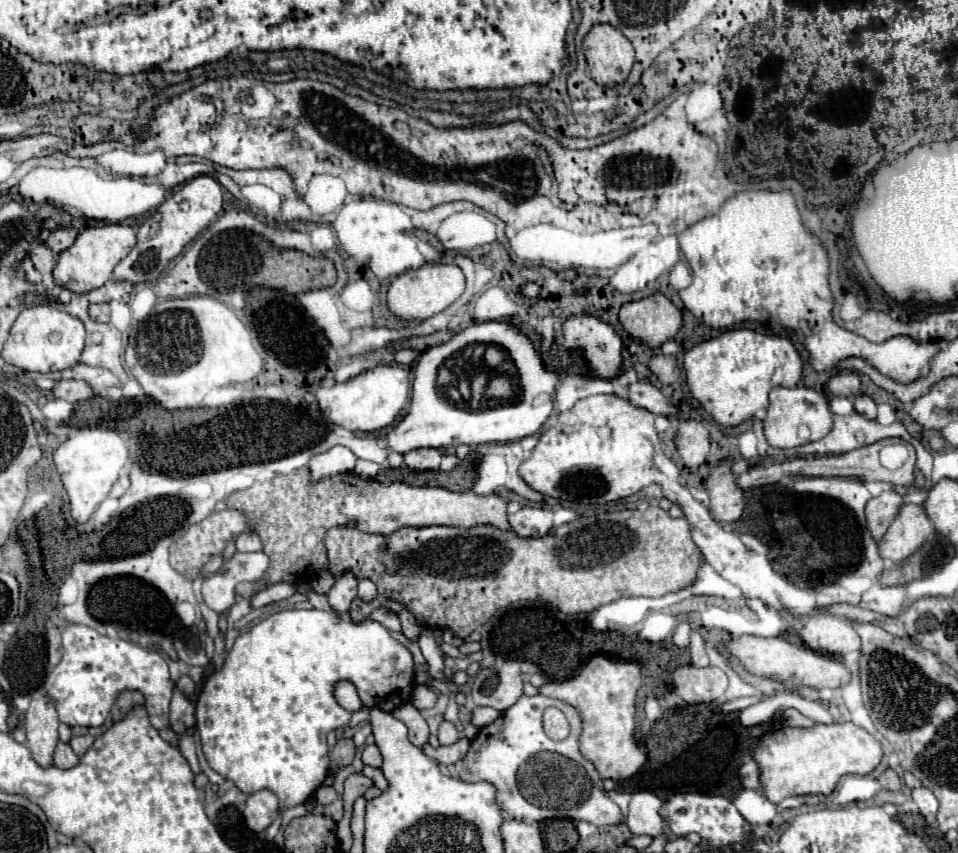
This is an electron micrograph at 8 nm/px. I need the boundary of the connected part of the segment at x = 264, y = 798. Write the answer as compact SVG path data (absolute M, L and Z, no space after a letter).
M271 790L249 794L243 818L253 832L263 832L279 816L279 800Z

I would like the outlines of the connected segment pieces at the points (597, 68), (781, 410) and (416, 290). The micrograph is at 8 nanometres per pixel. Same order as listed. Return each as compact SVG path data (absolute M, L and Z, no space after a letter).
M605 24L593 26L583 40L583 50L591 78L605 88L625 82L635 62L631 42L619 30Z
M805 386L795 388L773 388L769 392L769 408L767 416L763 420L763 432L773 448L795 448L803 446L815 440L821 440L831 430L831 414L829 414L829 402L827 396Z
M423 264L417 270L409 270L397 278L393 278L387 292L387 308L393 316L401 320L427 320L439 312L443 312L449 304L453 304L465 290L465 276L461 268L447 264Z

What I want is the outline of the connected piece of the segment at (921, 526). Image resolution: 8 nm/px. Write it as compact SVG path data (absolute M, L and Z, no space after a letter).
M903 504L899 516L889 526L883 540L877 544L879 554L885 562L897 564L909 558L915 550L923 546L929 534L935 532L935 526L929 522L923 506Z

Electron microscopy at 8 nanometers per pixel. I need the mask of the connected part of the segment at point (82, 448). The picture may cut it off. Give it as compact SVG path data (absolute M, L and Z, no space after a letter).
M105 428L73 430L69 438L55 450L53 462L61 476L63 488L69 496L71 518L77 524L87 522L89 516L95 512L95 508L101 504L101 500L109 494L127 458L129 458L129 450L127 450L125 434L117 430L105 430Z

